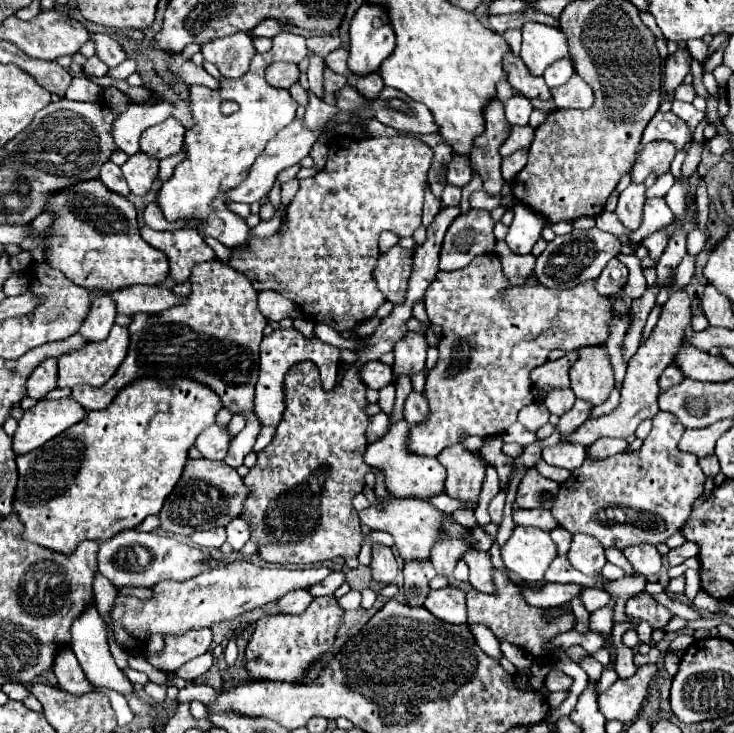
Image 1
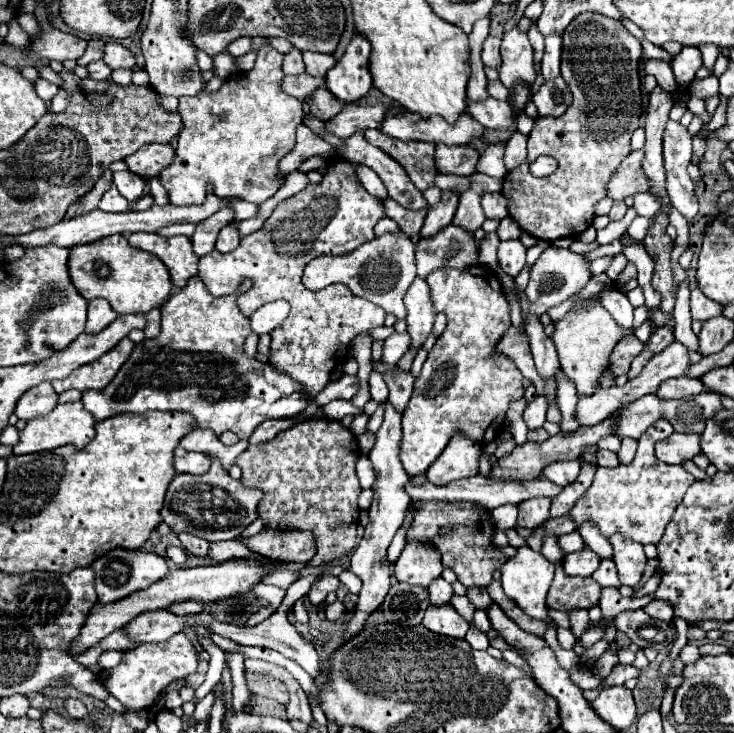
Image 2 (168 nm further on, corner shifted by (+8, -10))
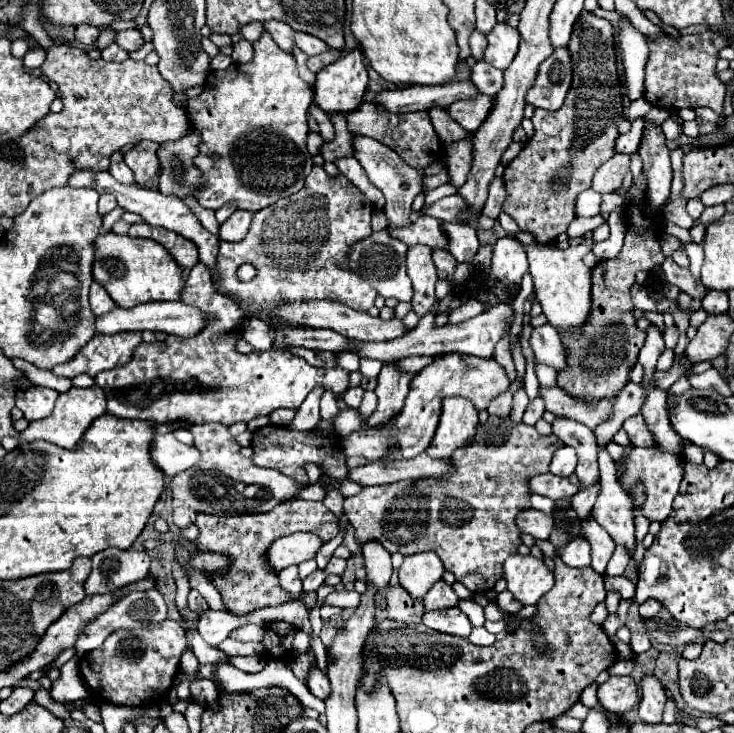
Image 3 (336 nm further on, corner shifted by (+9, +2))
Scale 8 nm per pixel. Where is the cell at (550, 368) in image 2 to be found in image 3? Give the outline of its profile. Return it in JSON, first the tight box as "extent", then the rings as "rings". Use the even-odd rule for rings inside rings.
{"extent":[523,396,545,424],"rings":[[[537,396],[535,400],[529,402],[529,406],[527,406],[527,410],[525,410],[525,416],[523,416],[523,422],[525,422],[525,424],[535,424],[535,422],[543,416],[543,412],[545,412],[543,398]]]}

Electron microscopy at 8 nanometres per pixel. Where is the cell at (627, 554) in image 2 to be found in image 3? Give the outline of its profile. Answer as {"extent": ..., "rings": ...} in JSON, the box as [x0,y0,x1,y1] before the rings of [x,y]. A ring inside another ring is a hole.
{"extent":[591,446,637,556],"rings":[[[605,446],[599,448],[599,470],[601,470],[601,490],[591,512],[593,520],[609,532],[615,544],[625,546],[629,556],[633,556],[637,544],[633,504],[615,480],[615,462],[607,454]]]}

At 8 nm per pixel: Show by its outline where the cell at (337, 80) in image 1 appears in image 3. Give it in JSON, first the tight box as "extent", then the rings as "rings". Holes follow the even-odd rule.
{"extent":[321,112,353,162],"rings":[[[335,112],[331,116],[333,120],[333,126],[335,126],[335,140],[333,142],[327,142],[321,146],[321,156],[323,160],[327,162],[333,162],[335,158],[341,158],[341,156],[351,156],[353,154],[353,148],[351,148],[351,134],[347,130],[347,122],[345,122],[345,114],[341,112]]]}

